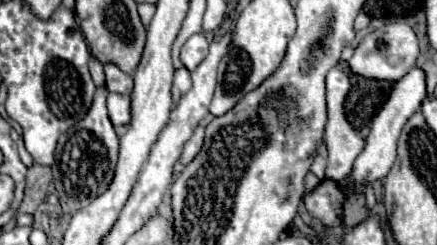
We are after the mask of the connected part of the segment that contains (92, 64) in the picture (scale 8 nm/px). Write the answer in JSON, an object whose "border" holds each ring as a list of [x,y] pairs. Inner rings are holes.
{"border":[[[91,53],[91,57],[89,57],[89,71],[91,71],[91,77],[93,77],[93,81],[95,81],[97,85],[103,85],[103,83],[105,83],[103,65],[95,59],[95,55],[93,55],[93,53]]]}

